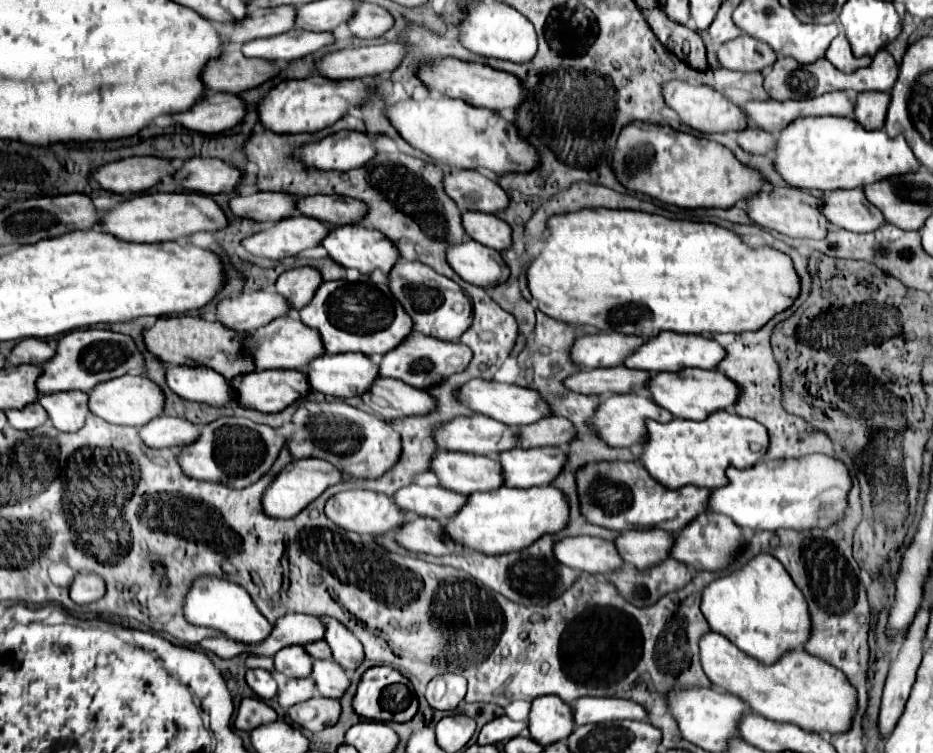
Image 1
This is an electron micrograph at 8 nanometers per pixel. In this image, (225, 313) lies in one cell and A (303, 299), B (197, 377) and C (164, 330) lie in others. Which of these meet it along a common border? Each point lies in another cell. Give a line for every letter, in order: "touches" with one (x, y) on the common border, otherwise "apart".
A: touches (282, 296)
B: apart
C: touches (228, 328)

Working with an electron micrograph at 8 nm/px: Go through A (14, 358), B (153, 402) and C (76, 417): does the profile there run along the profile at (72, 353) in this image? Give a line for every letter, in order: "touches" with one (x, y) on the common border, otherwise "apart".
A: touches (51, 357)
B: touches (114, 378)
C: touches (65, 391)

